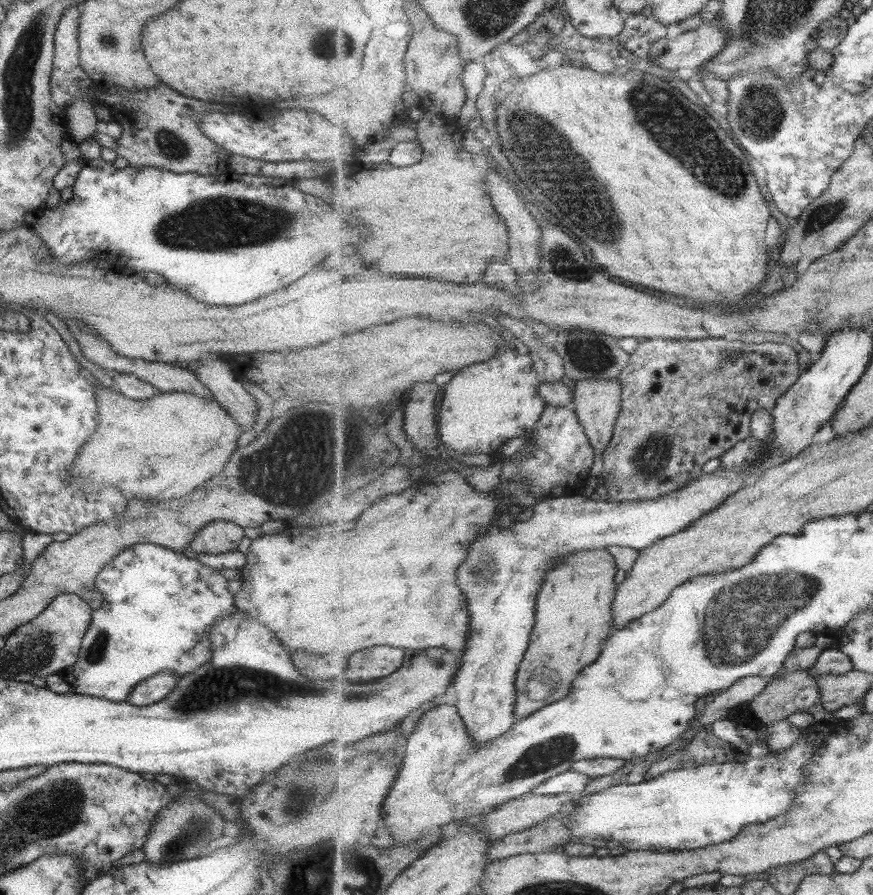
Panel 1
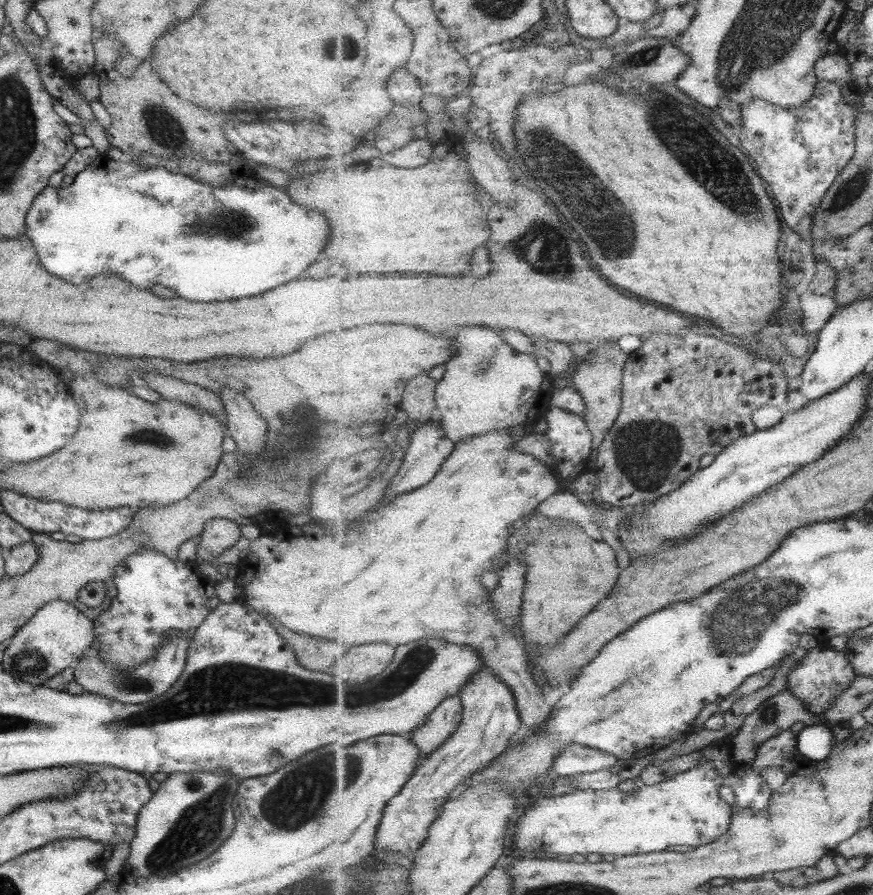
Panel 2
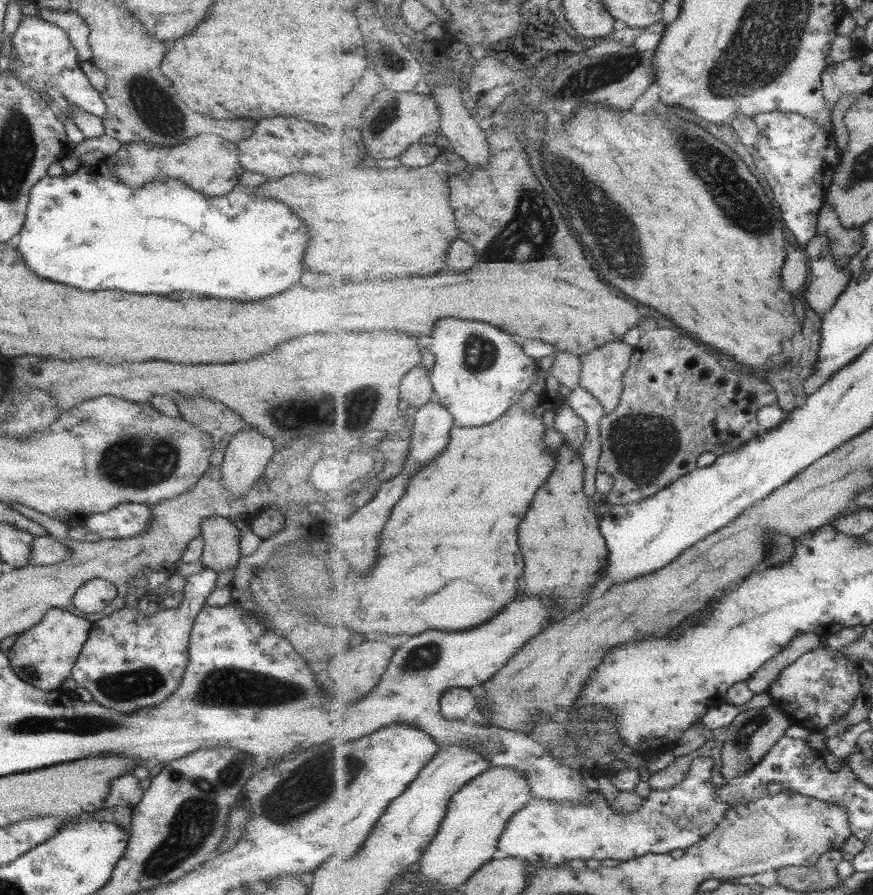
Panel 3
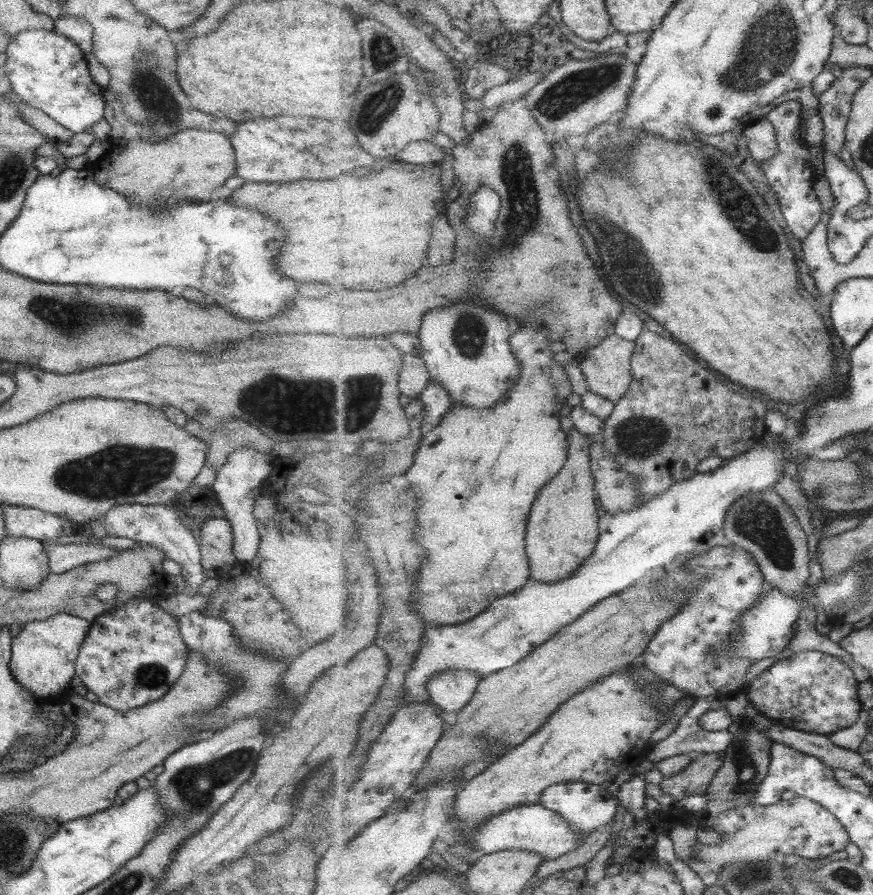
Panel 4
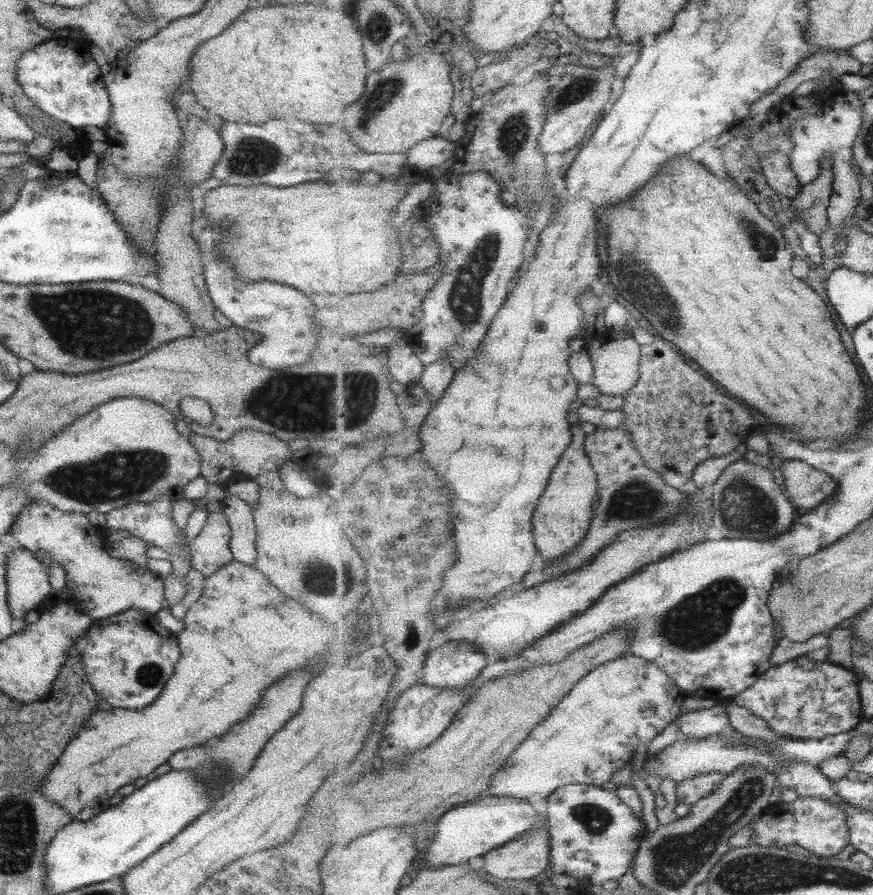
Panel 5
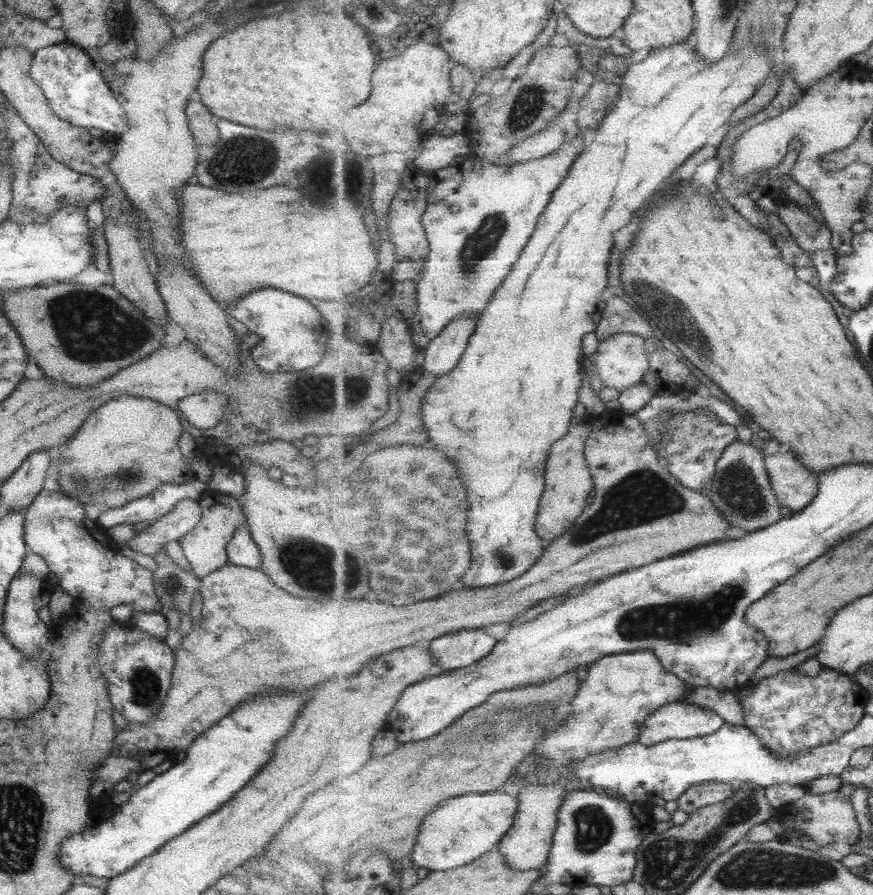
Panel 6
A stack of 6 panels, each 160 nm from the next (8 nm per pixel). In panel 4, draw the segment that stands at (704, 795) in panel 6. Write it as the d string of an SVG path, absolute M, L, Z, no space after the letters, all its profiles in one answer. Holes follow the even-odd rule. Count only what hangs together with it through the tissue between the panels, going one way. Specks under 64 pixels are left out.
M725 751L696 754L689 767L673 777L664 777L660 787L678 803L692 795L705 795L725 765L725 756Z

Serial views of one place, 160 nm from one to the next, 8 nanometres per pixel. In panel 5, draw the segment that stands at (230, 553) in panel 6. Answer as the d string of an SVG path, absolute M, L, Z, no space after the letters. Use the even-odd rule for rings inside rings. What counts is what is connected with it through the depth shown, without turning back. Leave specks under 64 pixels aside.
M225 494L222 506L222 513L230 526L228 549L231 551L232 561L246 565L255 563L256 532L250 505L232 494Z

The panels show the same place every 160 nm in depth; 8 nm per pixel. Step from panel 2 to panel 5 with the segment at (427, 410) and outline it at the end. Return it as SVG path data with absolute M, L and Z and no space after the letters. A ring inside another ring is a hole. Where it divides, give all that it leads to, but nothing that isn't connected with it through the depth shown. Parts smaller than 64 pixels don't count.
M399 340L389 347L389 368L394 380L402 385L419 385L426 365L411 348L410 342Z

